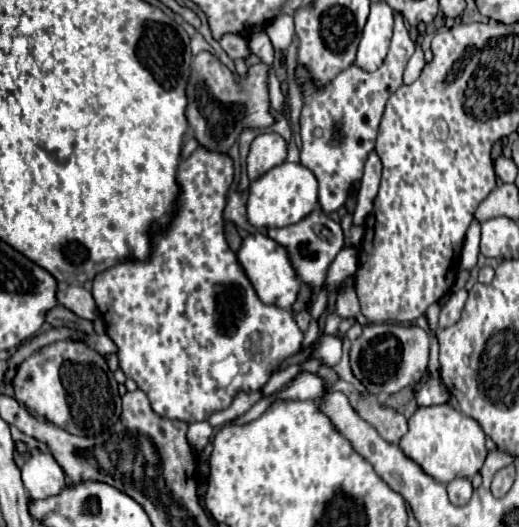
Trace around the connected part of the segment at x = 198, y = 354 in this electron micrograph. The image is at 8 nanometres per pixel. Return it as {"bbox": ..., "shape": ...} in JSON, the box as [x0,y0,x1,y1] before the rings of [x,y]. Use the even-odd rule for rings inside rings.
{"bbox":[93,146,303,424],"shape":[[[197,146],[197,150],[187,156],[185,160],[181,160],[179,164],[179,172],[177,172],[177,182],[181,186],[181,194],[179,194],[179,208],[177,208],[177,214],[169,226],[169,230],[165,234],[159,234],[155,236],[155,248],[153,248],[153,258],[149,262],[125,262],[125,264],[117,264],[117,266],[111,266],[107,268],[105,272],[97,274],[95,280],[93,280],[93,298],[97,302],[97,308],[99,308],[99,314],[105,322],[105,330],[107,334],[111,336],[111,340],[117,344],[117,356],[119,356],[119,364],[121,364],[121,370],[125,372],[127,378],[133,378],[137,382],[137,386],[149,396],[149,402],[153,406],[153,410],[159,414],[159,416],[165,416],[165,418],[171,418],[171,420],[183,420],[187,424],[191,422],[203,422],[207,420],[213,412],[219,412],[219,410],[225,410],[231,406],[233,398],[237,396],[237,392],[257,392],[263,388],[263,384],[273,376],[273,372],[281,366],[281,362],[289,356],[295,356],[299,350],[301,350],[301,342],[303,342],[303,332],[299,330],[297,322],[293,320],[293,314],[289,310],[283,310],[279,306],[269,306],[265,302],[261,302],[261,298],[257,296],[253,284],[249,282],[245,270],[241,268],[235,252],[231,252],[231,248],[227,246],[227,240],[225,240],[225,234],[223,234],[223,226],[225,226],[225,220],[223,220],[223,210],[227,206],[227,192],[233,184],[233,158],[225,152],[217,152],[217,150],[209,150],[205,146]],[[227,356],[237,356],[237,364],[239,364],[239,372],[237,376],[233,378],[233,382],[225,388],[225,390],[219,390],[215,388],[215,382],[207,376],[207,366],[211,362],[219,362],[219,360],[225,360]]]}

